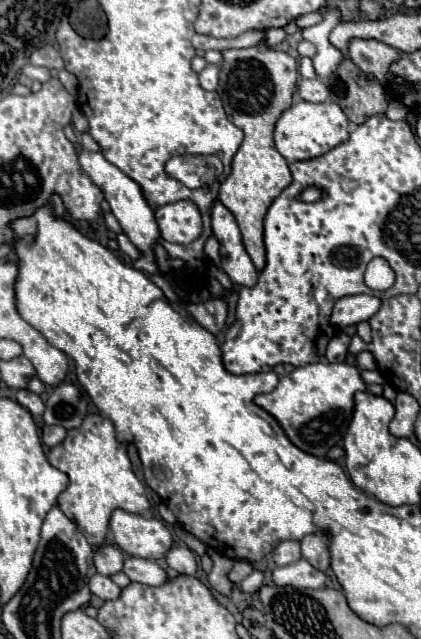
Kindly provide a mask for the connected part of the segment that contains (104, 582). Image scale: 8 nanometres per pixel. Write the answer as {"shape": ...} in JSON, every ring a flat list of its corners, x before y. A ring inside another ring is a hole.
{"shape":[[95,574,89,580,89,588,95,596,99,596,101,600,117,600,117,596,121,596,121,586,117,586,109,576,101,576]]}

